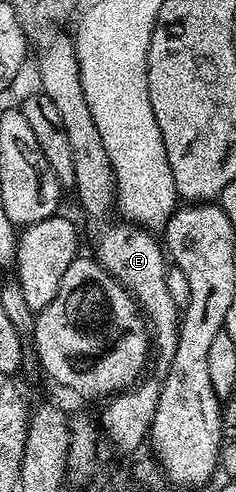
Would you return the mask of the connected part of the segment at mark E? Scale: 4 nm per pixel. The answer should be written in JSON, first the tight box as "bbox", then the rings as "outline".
{"bbox":[37,34,181,452],"outline":[[[64,34],[61,37],[54,38],[53,42],[49,42],[49,46],[44,48],[43,51],[40,51],[37,56],[38,65],[40,68],[41,74],[41,86],[42,86],[42,95],[45,95],[49,98],[49,102],[53,102],[53,107],[57,109],[57,114],[61,117],[61,122],[65,126],[65,135],[69,138],[69,147],[73,150],[73,174],[75,175],[75,182],[73,185],[73,191],[79,195],[79,204],[83,207],[83,212],[87,216],[92,216],[93,219],[99,220],[95,225],[91,228],[91,240],[95,243],[95,252],[93,251],[94,259],[98,260],[99,264],[105,271],[109,273],[110,276],[116,276],[119,279],[119,283],[123,285],[124,288],[127,289],[128,292],[131,293],[132,296],[135,297],[140,309],[149,317],[150,327],[153,329],[153,344],[157,349],[159,348],[159,357],[154,357],[153,360],[153,368],[155,364],[155,376],[150,376],[150,374],[144,375],[142,379],[140,379],[138,384],[134,384],[131,388],[128,388],[125,392],[120,392],[108,399],[106,401],[107,404],[103,408],[103,428],[101,424],[101,432],[108,436],[109,439],[112,440],[113,443],[116,444],[117,447],[120,448],[123,452],[131,452],[134,448],[144,447],[145,441],[148,439],[149,433],[151,431],[151,423],[153,422],[153,414],[157,410],[157,402],[159,401],[159,395],[161,394],[161,390],[163,389],[163,379],[167,376],[167,371],[169,370],[169,366],[173,362],[173,354],[175,353],[175,347],[177,346],[177,338],[179,337],[177,331],[177,325],[181,319],[180,309],[176,308],[175,303],[173,302],[173,298],[169,298],[169,290],[165,286],[165,278],[167,277],[167,270],[169,267],[168,257],[165,255],[165,248],[162,243],[159,244],[154,240],[152,233],[150,231],[144,230],[136,225],[127,223],[126,220],[122,218],[114,218],[115,220],[107,220],[111,216],[113,216],[113,209],[116,207],[117,201],[115,198],[115,175],[113,174],[113,166],[109,162],[109,153],[105,150],[105,142],[101,142],[101,133],[97,130],[97,122],[93,122],[93,113],[89,111],[89,102],[85,102],[85,90],[81,86],[81,70],[79,69],[79,63],[77,62],[77,58],[75,57],[75,41],[72,39],[70,35]]]}

